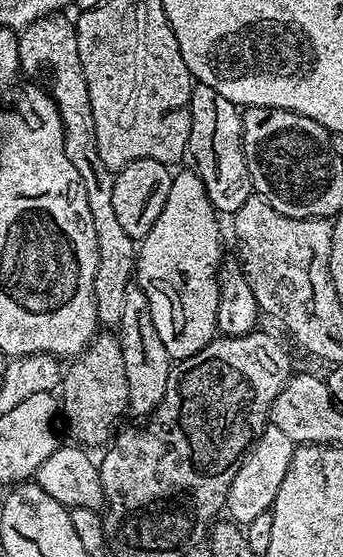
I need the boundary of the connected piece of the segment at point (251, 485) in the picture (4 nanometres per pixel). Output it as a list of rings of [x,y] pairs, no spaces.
[[[271,423],[266,425],[263,435],[259,435],[253,448],[245,454],[225,500],[228,516],[238,525],[249,526],[259,515],[272,510],[275,495],[279,495],[279,487],[283,483],[283,475],[287,475],[291,467],[294,448],[295,443],[287,437],[286,432],[279,431],[279,427]]]

